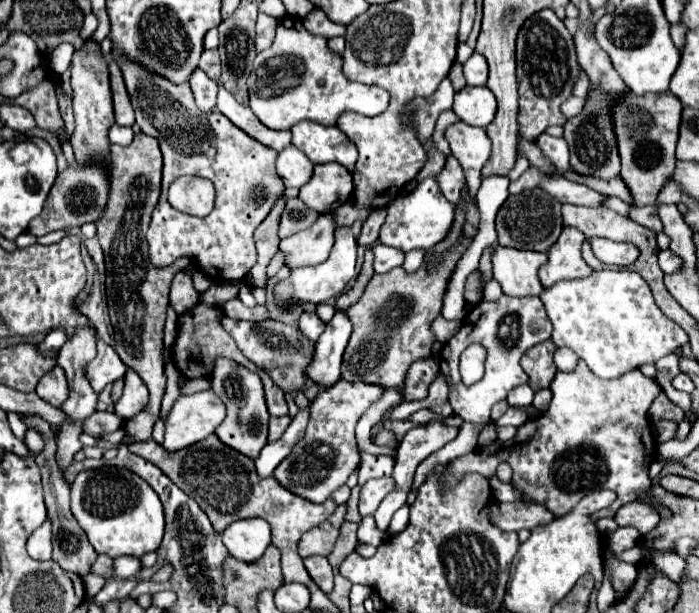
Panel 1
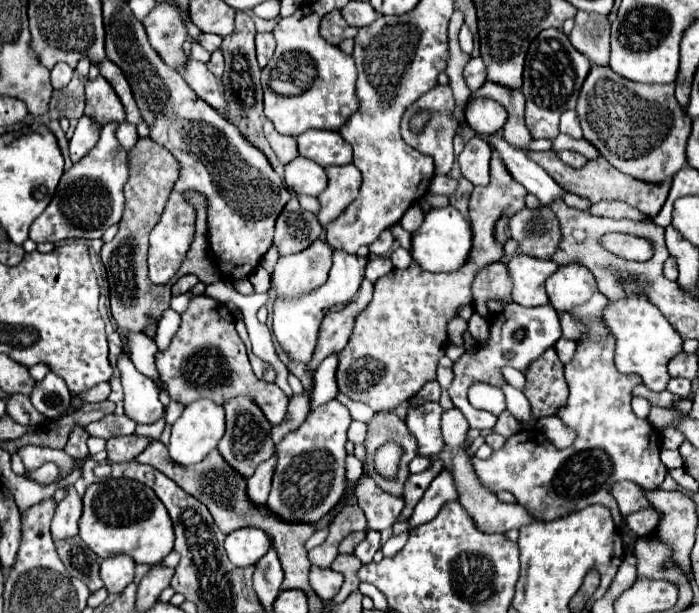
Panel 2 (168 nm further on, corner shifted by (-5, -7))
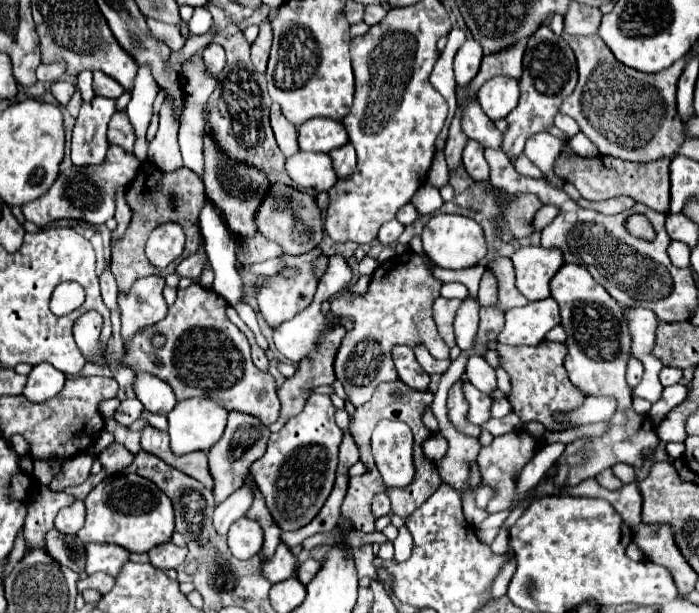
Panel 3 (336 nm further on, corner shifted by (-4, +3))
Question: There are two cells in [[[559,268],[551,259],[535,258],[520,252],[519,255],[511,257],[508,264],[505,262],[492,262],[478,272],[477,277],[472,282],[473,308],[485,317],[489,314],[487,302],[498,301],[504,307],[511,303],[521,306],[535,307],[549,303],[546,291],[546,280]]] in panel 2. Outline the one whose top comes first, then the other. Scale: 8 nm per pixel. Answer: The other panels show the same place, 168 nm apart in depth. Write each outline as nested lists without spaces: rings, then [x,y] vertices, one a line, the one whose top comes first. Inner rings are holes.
[[[520,252],[510,258],[507,266],[512,278],[512,303],[526,307],[549,303],[546,280],[559,268],[553,260]]]
[[[492,262],[478,272],[472,282],[473,308],[485,317],[487,302],[498,301],[504,307],[512,303],[512,278],[505,262]]]

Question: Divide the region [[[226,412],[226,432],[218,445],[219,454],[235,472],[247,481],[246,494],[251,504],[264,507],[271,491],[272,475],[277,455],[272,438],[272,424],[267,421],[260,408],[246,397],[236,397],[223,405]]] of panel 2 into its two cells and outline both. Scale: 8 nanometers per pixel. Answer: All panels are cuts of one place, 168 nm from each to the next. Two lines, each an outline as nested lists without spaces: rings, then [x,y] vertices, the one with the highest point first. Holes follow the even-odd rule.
[[[246,397],[228,400],[223,409],[226,412],[226,432],[219,442],[218,451],[227,464],[246,481],[261,463],[271,459],[275,453],[276,444],[271,438],[272,424],[267,421],[260,408]]]
[[[277,455],[261,463],[251,478],[248,478],[246,494],[251,504],[264,507],[271,491],[272,475],[277,463]]]

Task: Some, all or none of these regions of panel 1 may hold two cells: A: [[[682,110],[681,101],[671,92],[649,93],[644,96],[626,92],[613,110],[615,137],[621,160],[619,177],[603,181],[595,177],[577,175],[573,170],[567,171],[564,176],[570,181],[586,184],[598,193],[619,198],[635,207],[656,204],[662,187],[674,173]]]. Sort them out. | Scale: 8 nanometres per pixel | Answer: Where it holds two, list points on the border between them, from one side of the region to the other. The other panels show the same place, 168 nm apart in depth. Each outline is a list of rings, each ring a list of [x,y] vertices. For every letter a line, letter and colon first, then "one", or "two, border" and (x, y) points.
A: two, border (619, 175), (631, 197), (631, 203)

